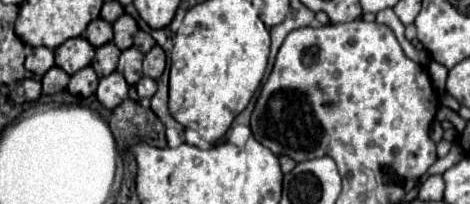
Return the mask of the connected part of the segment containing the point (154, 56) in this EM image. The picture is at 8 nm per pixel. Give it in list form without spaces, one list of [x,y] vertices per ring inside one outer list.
[[[154,46],[148,54],[144,54],[144,76],[150,78],[160,78],[166,66],[166,54],[160,46]]]

